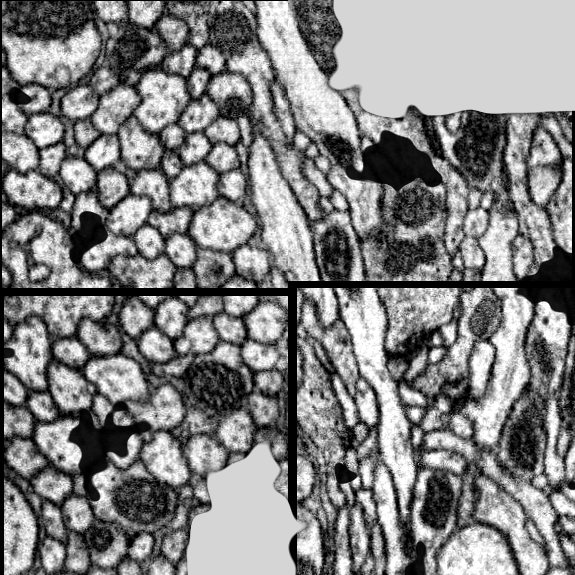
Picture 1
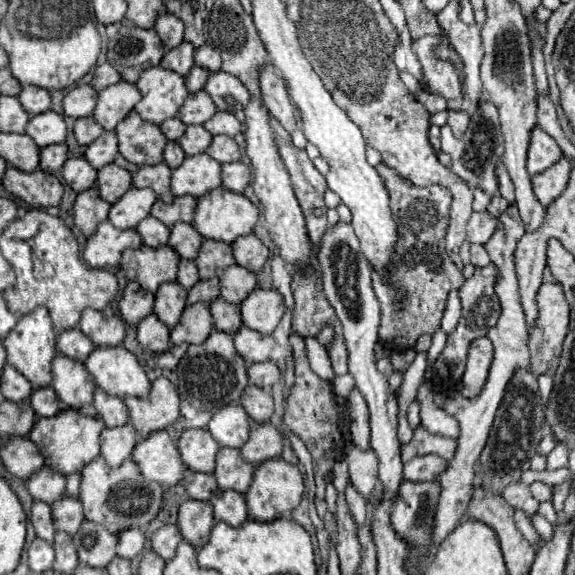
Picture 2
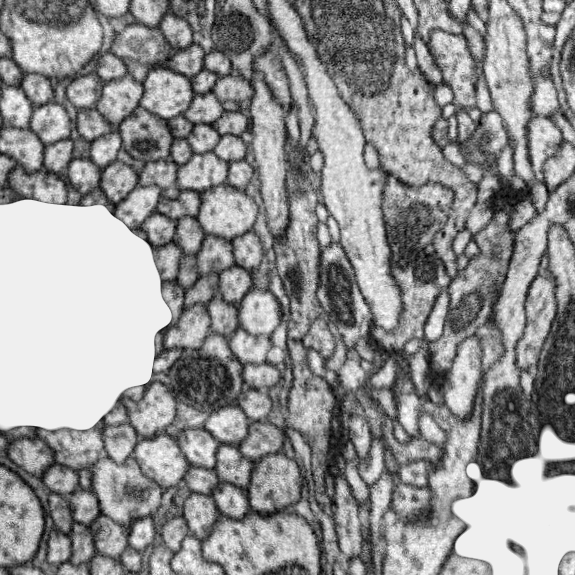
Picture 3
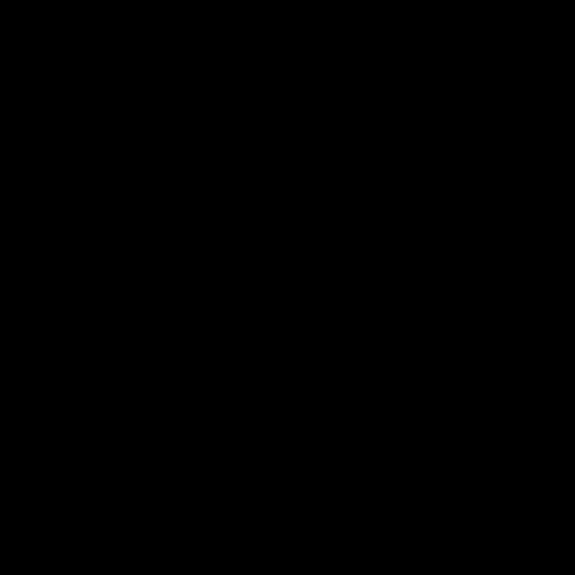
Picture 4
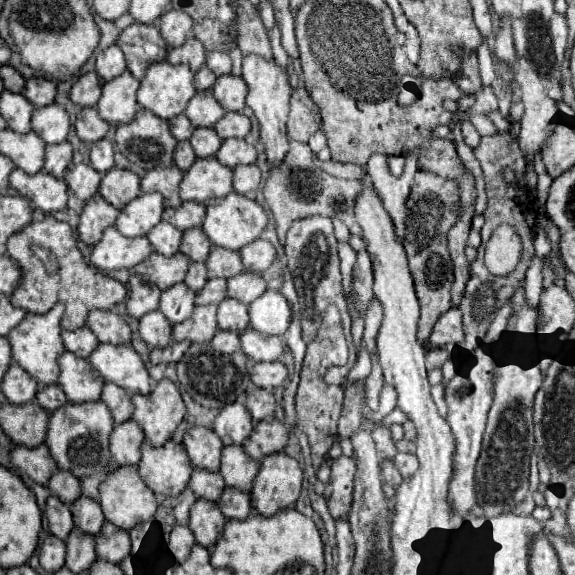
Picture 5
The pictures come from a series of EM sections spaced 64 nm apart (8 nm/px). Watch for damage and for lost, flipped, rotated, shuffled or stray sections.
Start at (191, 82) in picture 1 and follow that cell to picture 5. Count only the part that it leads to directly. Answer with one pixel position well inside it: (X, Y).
(205, 80)

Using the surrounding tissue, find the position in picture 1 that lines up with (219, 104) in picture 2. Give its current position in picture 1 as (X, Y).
(222, 109)

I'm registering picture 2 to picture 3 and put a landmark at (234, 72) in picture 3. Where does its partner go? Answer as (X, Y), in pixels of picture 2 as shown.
(226, 69)

